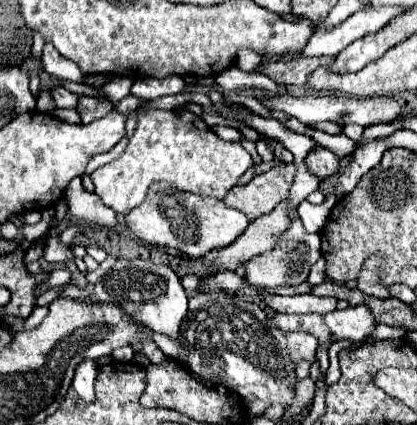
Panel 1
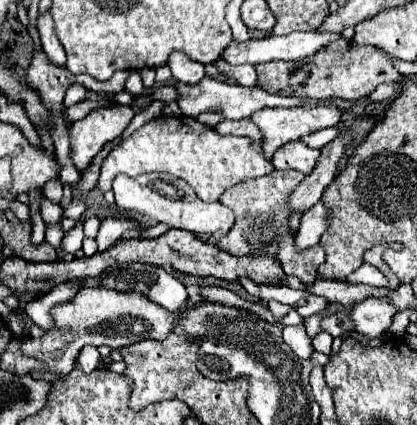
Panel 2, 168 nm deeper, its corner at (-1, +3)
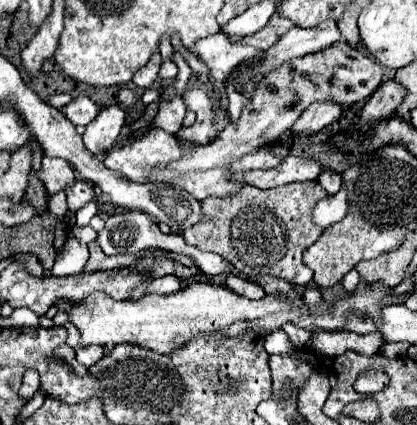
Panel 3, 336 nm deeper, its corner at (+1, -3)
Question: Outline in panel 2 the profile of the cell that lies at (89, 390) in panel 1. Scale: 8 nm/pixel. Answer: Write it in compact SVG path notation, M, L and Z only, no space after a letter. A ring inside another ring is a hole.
M84 346L82 352L80 352L80 356L78 356L78 364L80 364L80 370L84 374L94 372L98 368L100 360L102 360L102 356L100 356L98 348L94 348L94 346Z

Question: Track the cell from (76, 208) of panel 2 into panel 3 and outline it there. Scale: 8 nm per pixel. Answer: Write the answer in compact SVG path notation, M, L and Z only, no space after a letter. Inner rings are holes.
M74 178L74 182L68 186L66 190L66 196L68 196L68 210L70 212L76 212L78 208L82 208L88 200L94 198L94 188L82 180L82 178Z

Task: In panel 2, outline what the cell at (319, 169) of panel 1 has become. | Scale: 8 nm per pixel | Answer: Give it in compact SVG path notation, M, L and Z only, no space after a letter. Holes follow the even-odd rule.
M288 142L274 154L272 164L276 170L288 168L288 170L298 170L302 174L310 174L318 156L320 150L314 150L302 142Z

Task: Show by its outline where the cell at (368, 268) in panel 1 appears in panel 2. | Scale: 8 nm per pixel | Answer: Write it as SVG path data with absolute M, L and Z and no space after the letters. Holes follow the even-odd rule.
M380 244L380 246L374 246L374 248L370 248L366 254L364 254L364 262L368 262L368 264L372 264L372 266L376 266L386 278L388 278L388 282L390 282L390 290L394 290L400 282L398 282L398 278L394 276L394 272L390 270L390 266L382 260L382 252L384 252L384 244Z

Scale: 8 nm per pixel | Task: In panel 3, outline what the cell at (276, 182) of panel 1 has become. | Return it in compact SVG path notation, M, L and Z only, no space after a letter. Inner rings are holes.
M314 180L314 182L292 182L270 190L260 190L252 186L242 186L236 194L216 198L210 196L202 200L202 220L188 230L182 232L182 238L200 250L214 252L228 260L234 268L238 268L244 274L272 274L278 278L284 278L292 286L306 286L312 282L312 270L302 264L302 252L316 242L316 238L322 234L322 228L312 222L312 210L318 200L322 200L326 190Z

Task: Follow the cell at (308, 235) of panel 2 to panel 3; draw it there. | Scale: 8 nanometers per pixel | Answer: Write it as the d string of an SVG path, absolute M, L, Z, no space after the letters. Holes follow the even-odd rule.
M342 186L336 194L326 196L324 200L320 200L320 204L316 204L314 208L314 224L318 224L320 228L328 228L334 222L340 222L340 218L348 212L348 200L346 200L346 186Z

